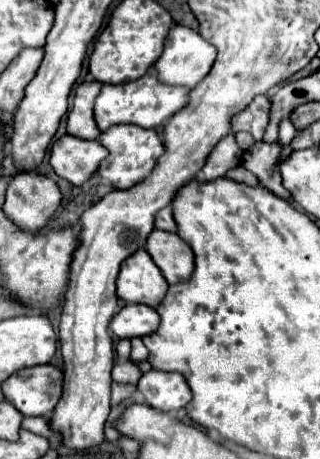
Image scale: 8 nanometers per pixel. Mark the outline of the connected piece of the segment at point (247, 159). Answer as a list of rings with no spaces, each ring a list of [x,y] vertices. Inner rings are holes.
[[[286,118],[280,124],[280,136],[274,144],[256,142],[252,148],[248,148],[242,154],[242,166],[248,168],[252,174],[256,174],[262,186],[266,186],[268,190],[272,190],[276,196],[280,196],[284,200],[290,200],[290,192],[282,186],[278,162],[280,162],[280,156],[282,156],[282,148],[290,146],[294,136],[296,136],[296,130]]]

